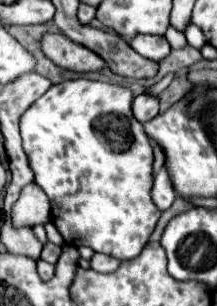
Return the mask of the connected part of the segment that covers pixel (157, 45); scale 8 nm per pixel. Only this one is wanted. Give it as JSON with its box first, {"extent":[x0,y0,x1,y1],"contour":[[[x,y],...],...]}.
{"extent":[131,34,171,62],"contour":[[[145,34],[135,36],[131,40],[131,48],[135,52],[139,52],[141,56],[145,56],[149,60],[155,60],[155,62],[163,60],[171,52],[171,46],[163,36],[145,36]]]}

